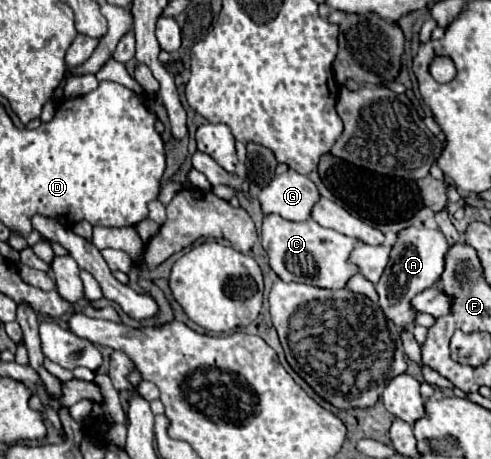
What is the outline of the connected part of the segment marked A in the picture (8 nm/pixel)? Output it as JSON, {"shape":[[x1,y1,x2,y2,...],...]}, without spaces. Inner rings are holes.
{"shape":[[408,227,398,235,398,243,392,249,390,255,390,263,384,271,384,275,380,277,380,281,376,283,376,291,380,295,380,307,386,313,386,317,392,317,392,321,406,331,414,329,414,319,418,315,418,311,410,305,412,297,416,297,418,293,422,293,424,289,432,287,438,277,442,275,444,269,444,255,446,249,450,245,446,243,444,235,436,229,426,229,426,227]]}

